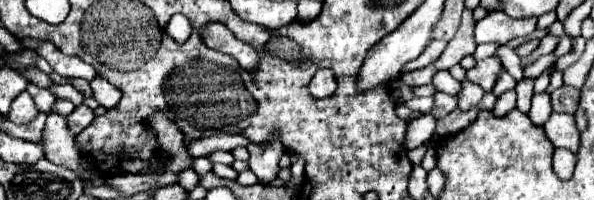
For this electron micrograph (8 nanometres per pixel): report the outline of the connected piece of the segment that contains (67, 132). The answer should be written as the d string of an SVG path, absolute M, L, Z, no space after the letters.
M48 113L48 121L44 127L44 155L48 161L78 171L84 179L90 177L90 171L80 167L80 149L76 143L76 135L72 133L66 117L58 113Z

